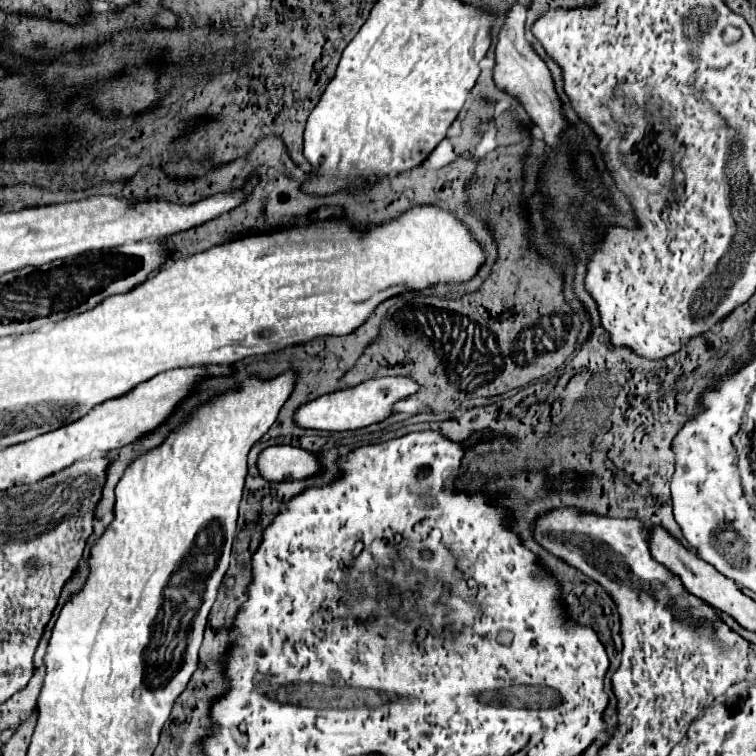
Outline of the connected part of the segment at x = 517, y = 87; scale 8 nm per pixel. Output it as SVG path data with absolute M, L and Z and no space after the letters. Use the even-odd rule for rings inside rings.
M520 3L510 5L510 9L504 13L504 23L500 27L498 43L494 49L494 83L500 91L512 95L526 109L532 123L544 131L544 141L550 147L558 147L560 133L562 133L566 121L560 113L560 99L554 91L550 71L548 71L546 63L530 49L530 45L524 37L524 21L526 21L526 7ZM548 131L556 131L556 133L548 133Z

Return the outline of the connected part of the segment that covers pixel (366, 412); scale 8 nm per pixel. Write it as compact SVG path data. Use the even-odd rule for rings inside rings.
M380 377L364 381L356 387L332 391L300 405L294 411L294 423L302 429L326 429L326 431L346 431L346 429L362 429L376 421L382 421L390 413L394 413L394 403L416 393L418 385L408 377Z

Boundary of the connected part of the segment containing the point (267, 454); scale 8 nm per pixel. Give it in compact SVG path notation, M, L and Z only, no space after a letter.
M272 445L258 455L258 471L266 481L304 479L318 473L318 461L310 451L290 445Z

